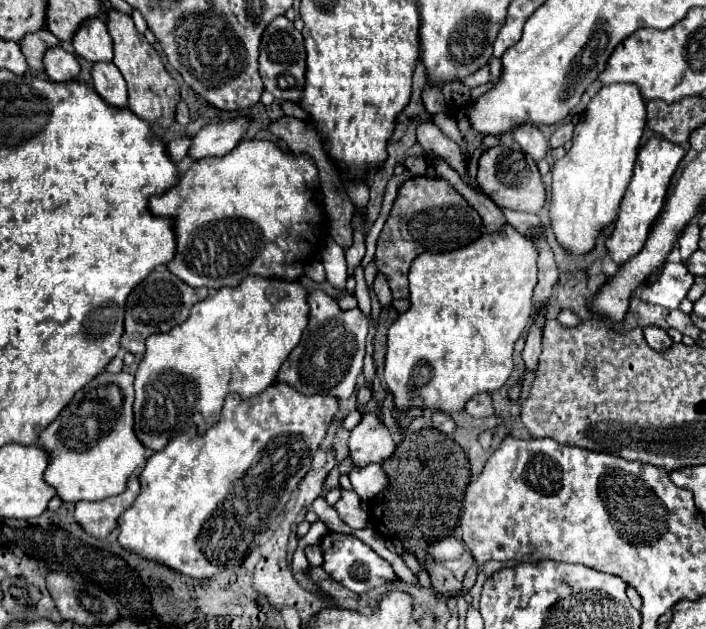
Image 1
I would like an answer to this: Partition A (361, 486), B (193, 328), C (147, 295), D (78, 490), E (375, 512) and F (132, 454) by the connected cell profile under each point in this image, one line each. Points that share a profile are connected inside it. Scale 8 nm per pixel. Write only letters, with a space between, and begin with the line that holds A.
A
B
C
D F
E

